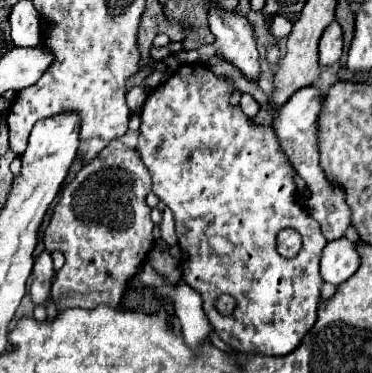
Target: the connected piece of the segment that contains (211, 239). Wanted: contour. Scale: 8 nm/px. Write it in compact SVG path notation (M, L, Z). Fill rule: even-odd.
M185 64L181 66L169 80L165 80L159 88L153 88L151 94L147 96L145 100L145 106L143 106L143 112L141 112L141 134L139 134L139 154L145 162L145 166L149 168L151 172L151 178L153 178L153 192L159 196L159 200L163 200L173 216L175 216L175 232L177 232L177 238L179 238L179 246L183 250L183 280L201 294L203 298L203 308L205 308L205 314L211 322L211 326L215 328L215 332L219 334L219 338L229 344L233 350L237 352L255 352L255 354L265 354L265 356L283 356L283 354L289 354L293 352L301 338L309 332L309 328L315 324L315 316L317 316L317 304L319 304L319 298L321 298L321 286L323 286L323 278L319 274L319 258L321 258L321 250L323 246L327 244L325 236L321 234L317 222L309 216L309 212L305 210L305 206L301 206L295 198L295 182L293 182L293 168L289 164L289 160L285 158L279 142L277 142L277 136L273 134L271 128L261 128L261 126L253 126L253 122L249 118L245 118L245 114L241 114L241 108L239 106L229 106L229 98L231 98L231 92L233 92L233 86L231 82L227 80L221 80L217 78L209 68L203 68L203 66L193 66L193 64ZM285 228L293 228L297 230L301 236L303 236L303 248L301 252L295 256L295 258L283 258L277 248L275 248L275 238L281 230ZM221 294L231 294L235 300L237 300L237 314L231 314L231 316L221 316L217 310L215 310L215 300L221 296Z

